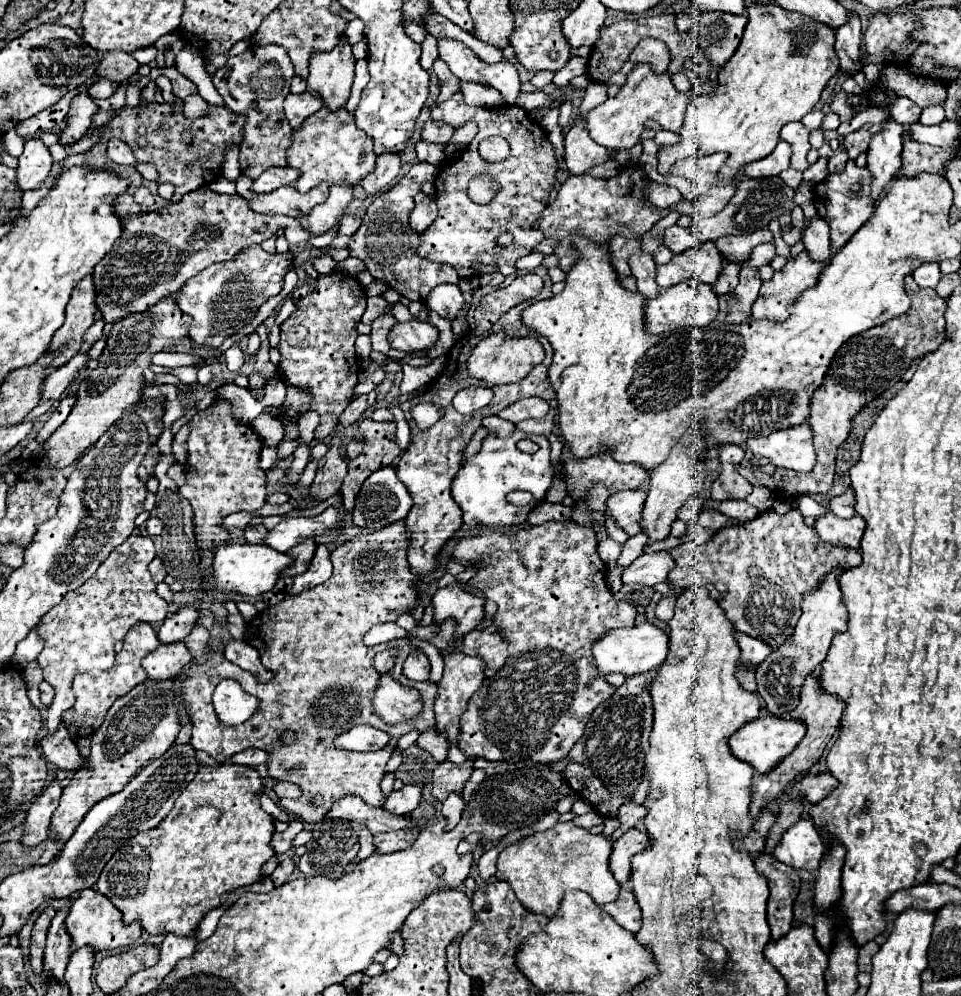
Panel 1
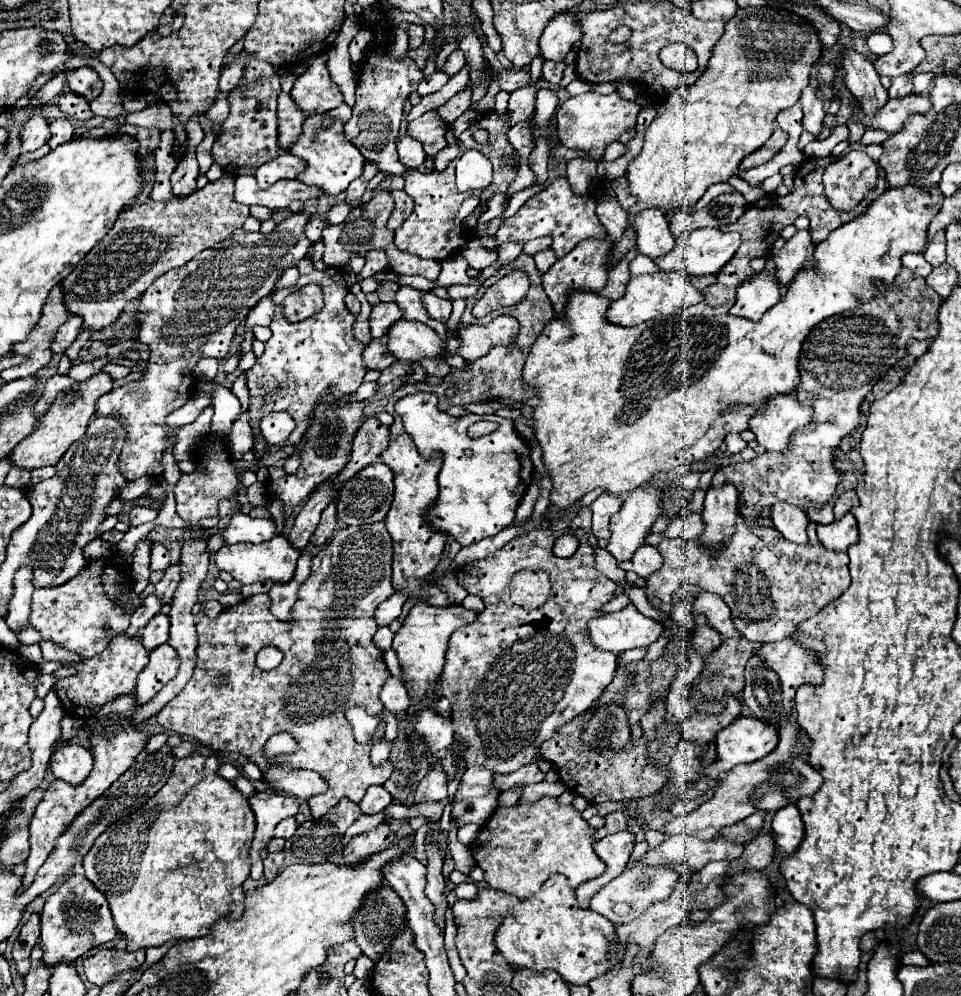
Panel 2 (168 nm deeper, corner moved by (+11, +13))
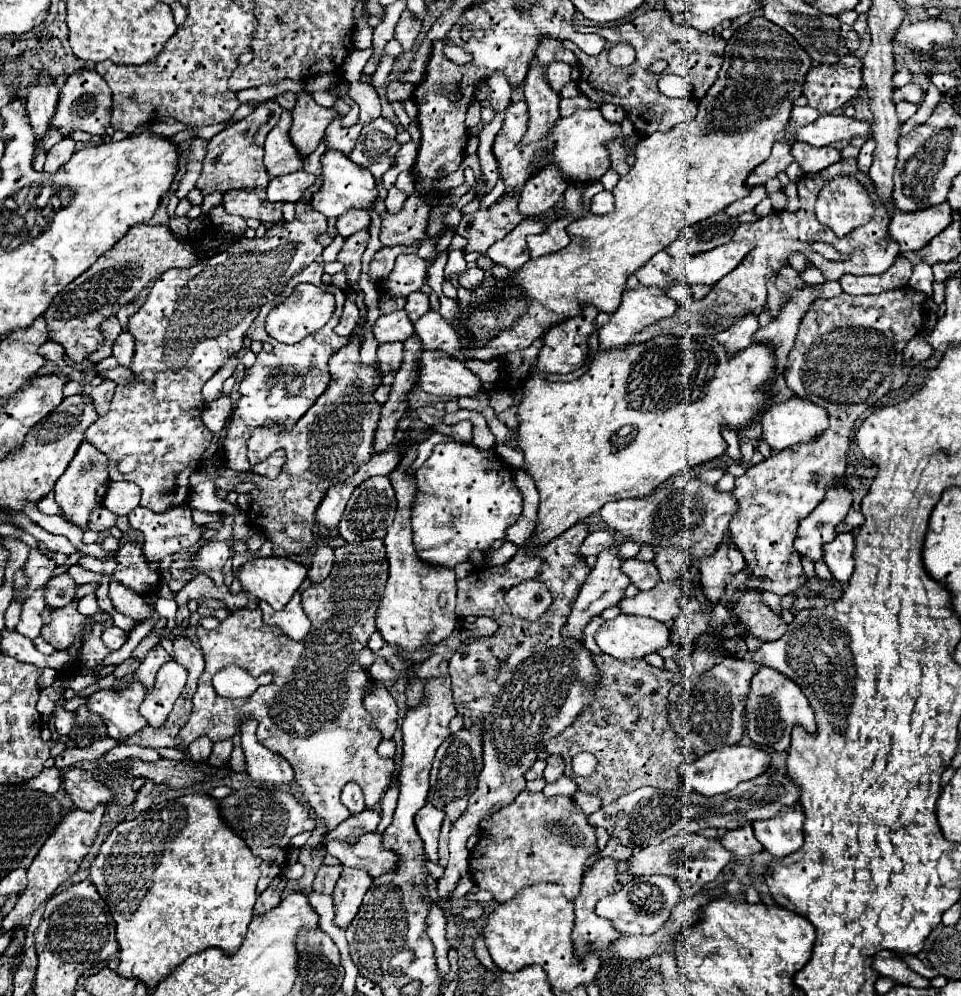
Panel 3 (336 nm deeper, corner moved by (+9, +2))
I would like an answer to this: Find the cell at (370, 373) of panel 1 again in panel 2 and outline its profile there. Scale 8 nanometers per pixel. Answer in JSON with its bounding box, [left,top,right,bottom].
[363,337,395,371]

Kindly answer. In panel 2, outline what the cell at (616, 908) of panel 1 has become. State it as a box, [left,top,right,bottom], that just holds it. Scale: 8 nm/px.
[591,865,679,925]

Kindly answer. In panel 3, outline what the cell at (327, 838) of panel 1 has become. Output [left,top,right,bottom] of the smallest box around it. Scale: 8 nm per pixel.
[341,784,365,814]

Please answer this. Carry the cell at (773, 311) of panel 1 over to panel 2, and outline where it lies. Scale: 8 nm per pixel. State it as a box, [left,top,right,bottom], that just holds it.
[729,271,781,321]

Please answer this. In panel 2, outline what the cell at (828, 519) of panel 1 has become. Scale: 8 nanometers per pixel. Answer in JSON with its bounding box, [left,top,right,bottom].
[817,513,859,551]

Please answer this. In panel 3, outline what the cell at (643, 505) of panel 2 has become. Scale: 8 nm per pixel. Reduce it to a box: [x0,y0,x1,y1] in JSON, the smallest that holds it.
[563,544,631,640]

